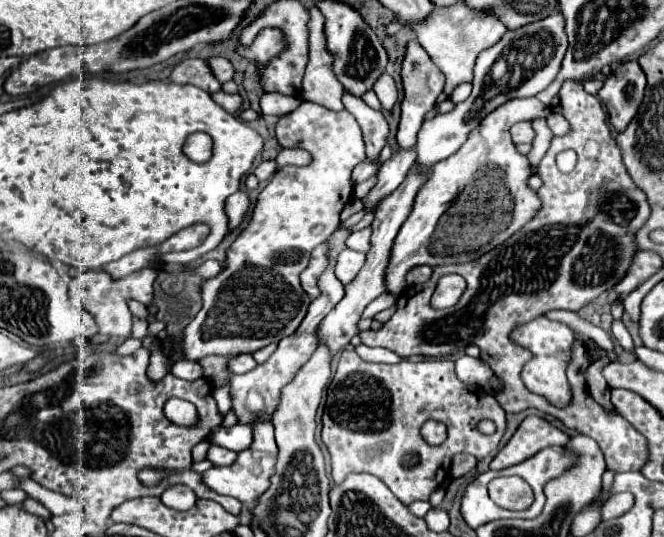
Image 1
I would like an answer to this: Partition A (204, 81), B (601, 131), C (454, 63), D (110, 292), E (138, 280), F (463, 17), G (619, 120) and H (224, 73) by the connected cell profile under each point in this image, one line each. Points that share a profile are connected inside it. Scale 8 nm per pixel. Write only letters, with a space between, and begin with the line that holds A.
A
B
C F
D E
G
H

